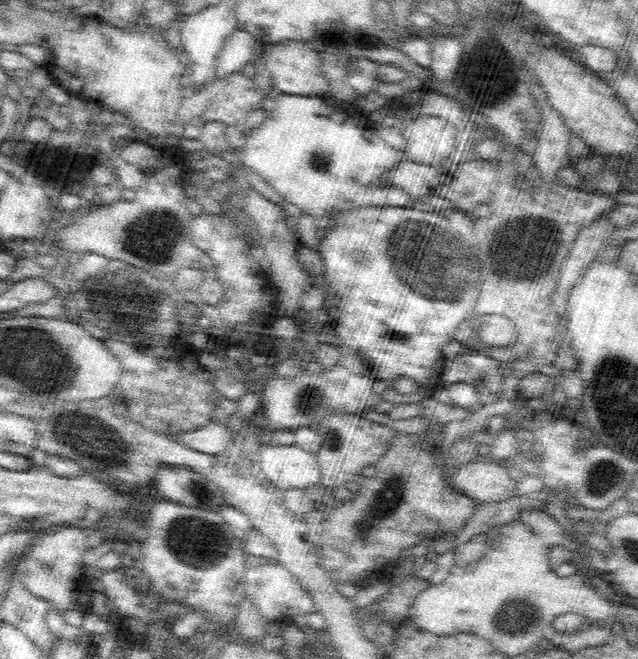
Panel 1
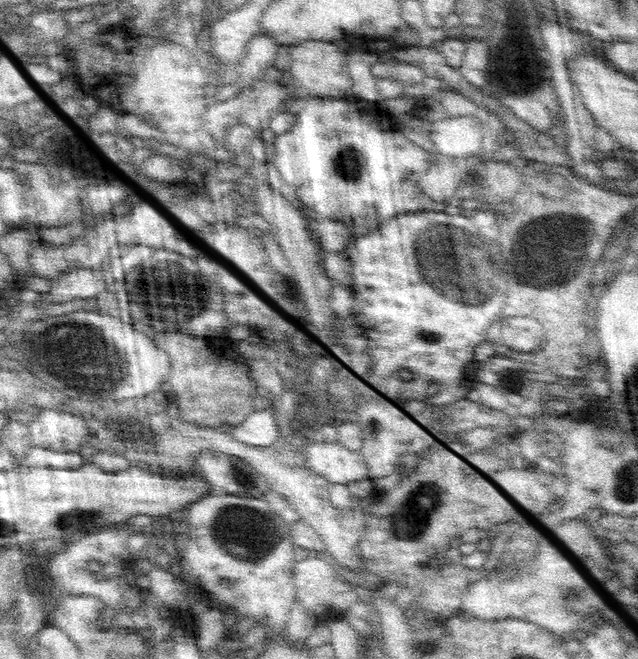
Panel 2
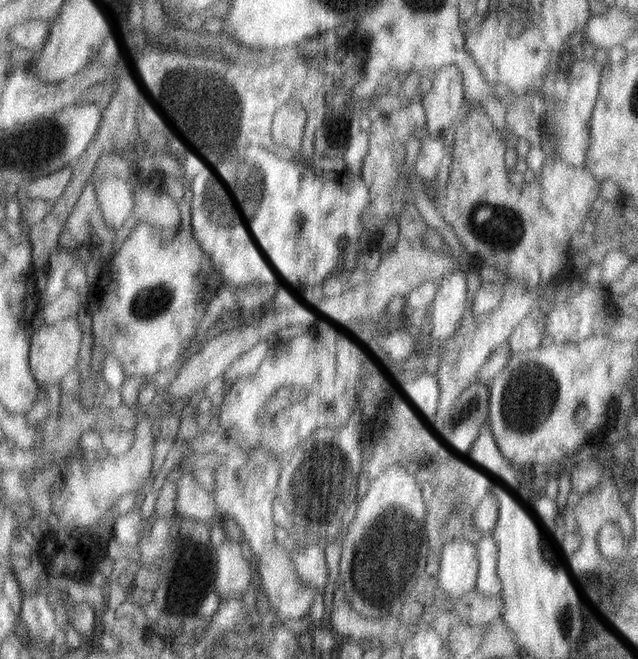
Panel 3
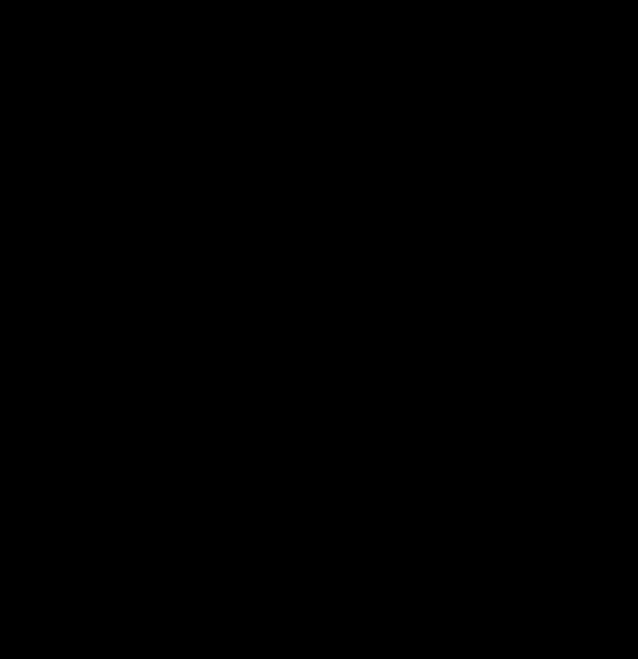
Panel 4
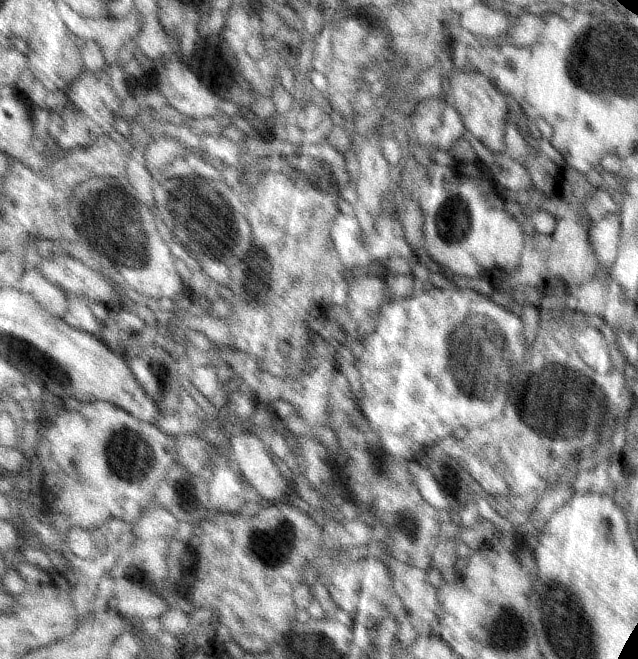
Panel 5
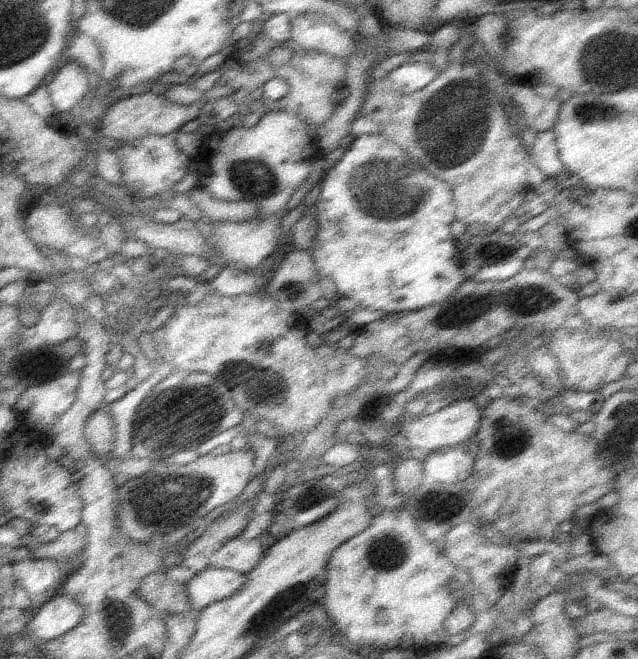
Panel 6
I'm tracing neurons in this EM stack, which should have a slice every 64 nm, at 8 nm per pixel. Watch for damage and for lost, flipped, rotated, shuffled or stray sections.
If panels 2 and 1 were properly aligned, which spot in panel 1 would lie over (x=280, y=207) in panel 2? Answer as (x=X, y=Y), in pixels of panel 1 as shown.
(x=257, y=198)

